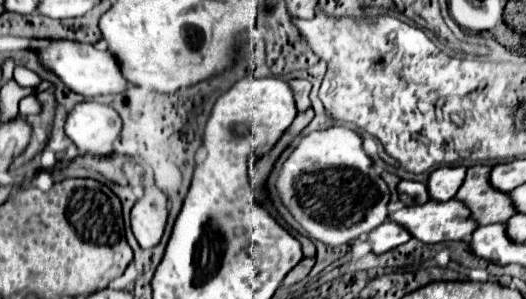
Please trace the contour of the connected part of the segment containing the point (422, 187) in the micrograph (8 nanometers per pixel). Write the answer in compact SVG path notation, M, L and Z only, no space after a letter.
M400 180L396 190L398 190L398 196L400 196L400 202L404 202L406 206L408 204L426 204L428 202L428 190L426 190L426 184L422 184L422 182Z

